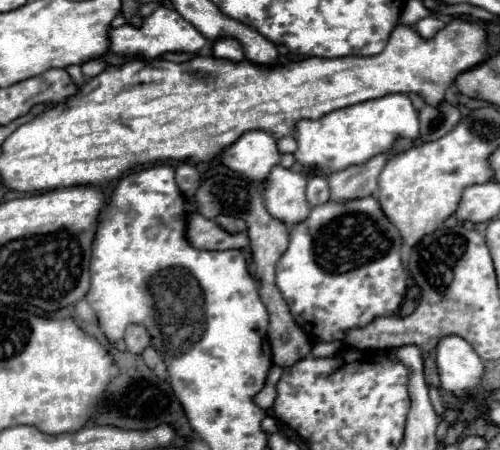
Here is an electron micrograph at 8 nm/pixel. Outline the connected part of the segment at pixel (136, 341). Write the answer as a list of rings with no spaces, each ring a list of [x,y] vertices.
[[[130,324],[126,328],[126,346],[132,354],[142,354],[146,346],[150,346],[150,334],[140,324]]]

